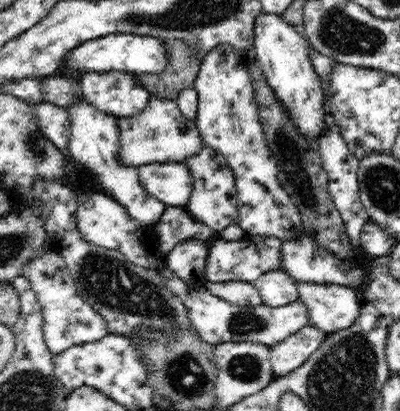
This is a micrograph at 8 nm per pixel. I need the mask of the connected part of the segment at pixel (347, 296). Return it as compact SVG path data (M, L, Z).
M296 284L299 300L308 309L310 324L325 333L352 326L360 314L358 289L339 284Z

